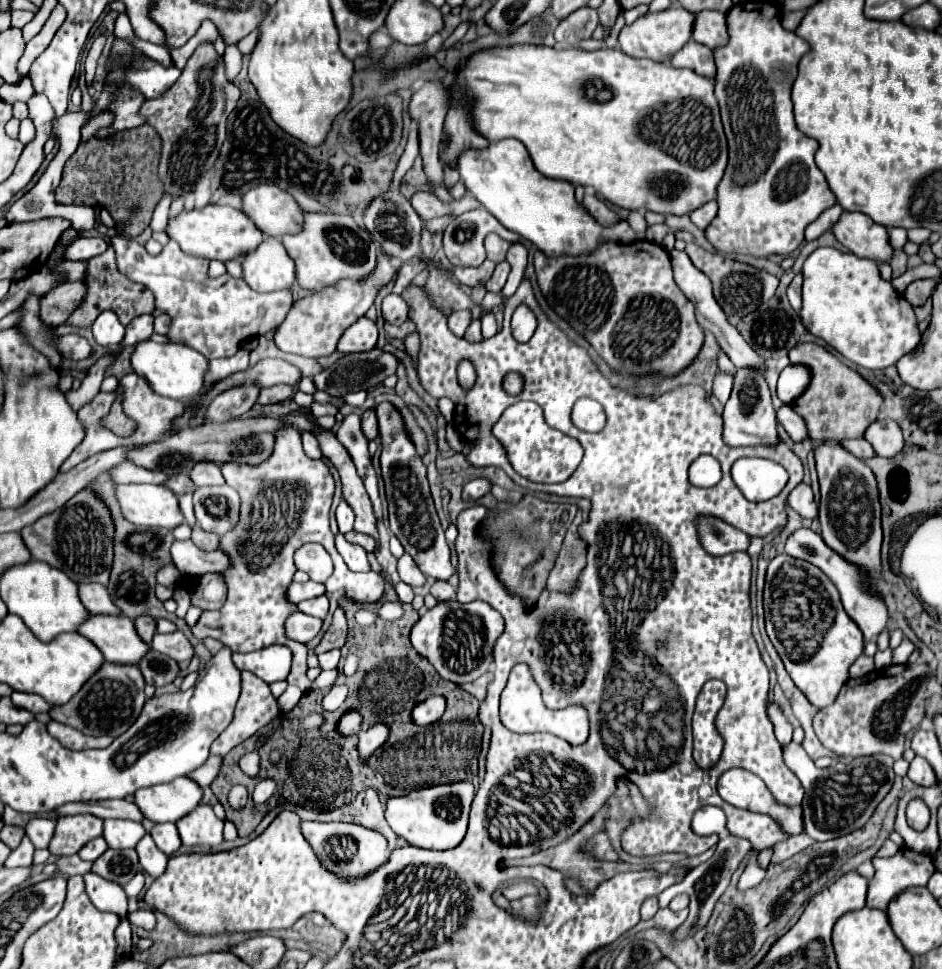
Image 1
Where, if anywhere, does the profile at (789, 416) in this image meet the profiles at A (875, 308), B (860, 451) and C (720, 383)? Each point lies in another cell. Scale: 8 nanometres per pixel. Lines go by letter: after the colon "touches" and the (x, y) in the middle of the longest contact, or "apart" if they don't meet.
A: apart
B: apart
C: apart

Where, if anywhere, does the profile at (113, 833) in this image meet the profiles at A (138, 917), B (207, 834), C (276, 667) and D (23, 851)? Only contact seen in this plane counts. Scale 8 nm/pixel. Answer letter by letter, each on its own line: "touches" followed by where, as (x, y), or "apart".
A: apart
B: apart
C: apart
D: apart

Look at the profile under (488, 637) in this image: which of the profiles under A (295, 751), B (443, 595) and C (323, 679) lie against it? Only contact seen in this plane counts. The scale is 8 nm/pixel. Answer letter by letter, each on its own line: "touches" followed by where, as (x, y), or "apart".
A: touches (426, 658)
B: touches (447, 601)
C: apart

